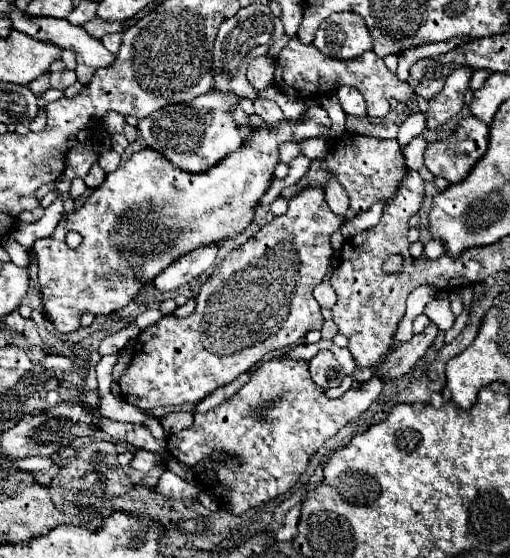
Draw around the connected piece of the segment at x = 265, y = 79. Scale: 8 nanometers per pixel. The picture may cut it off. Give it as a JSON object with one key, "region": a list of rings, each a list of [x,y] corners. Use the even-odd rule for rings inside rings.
{"region":[[[270,55],[256,57],[246,71],[246,79],[256,91],[268,89],[274,85],[274,59]]]}

